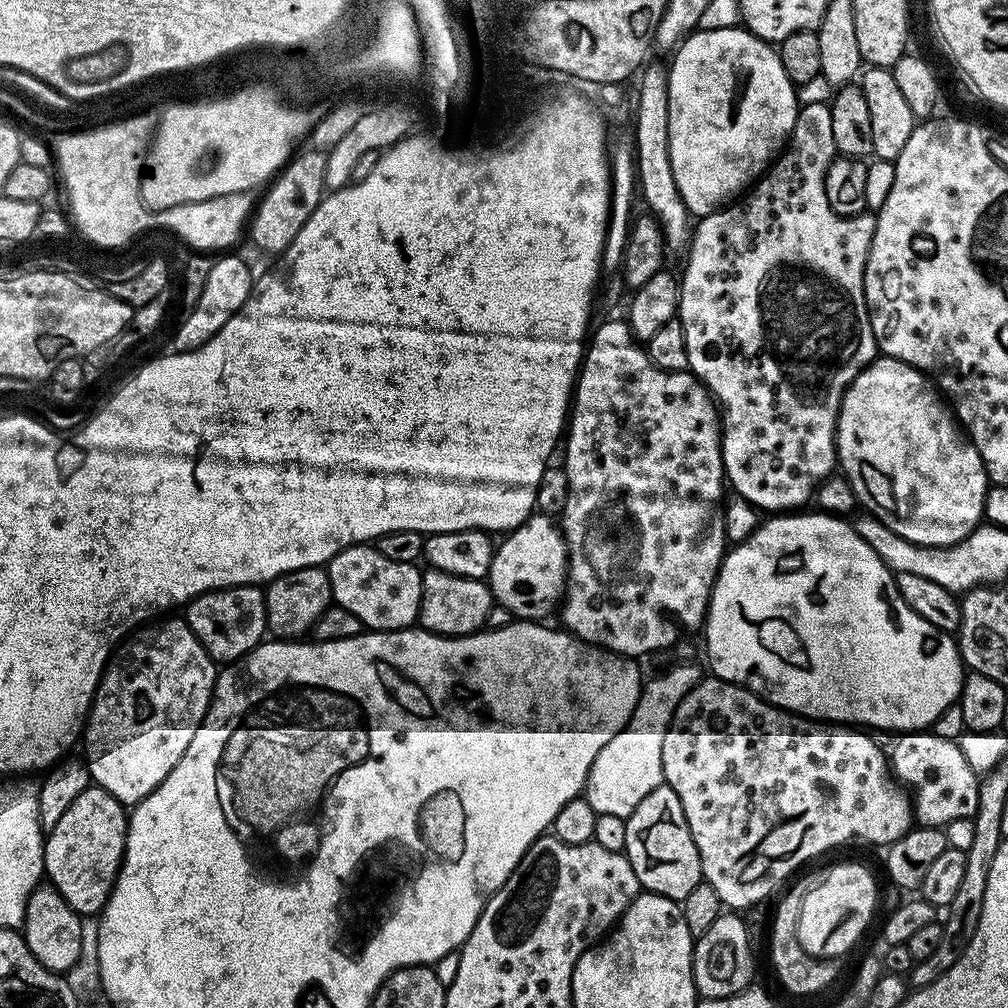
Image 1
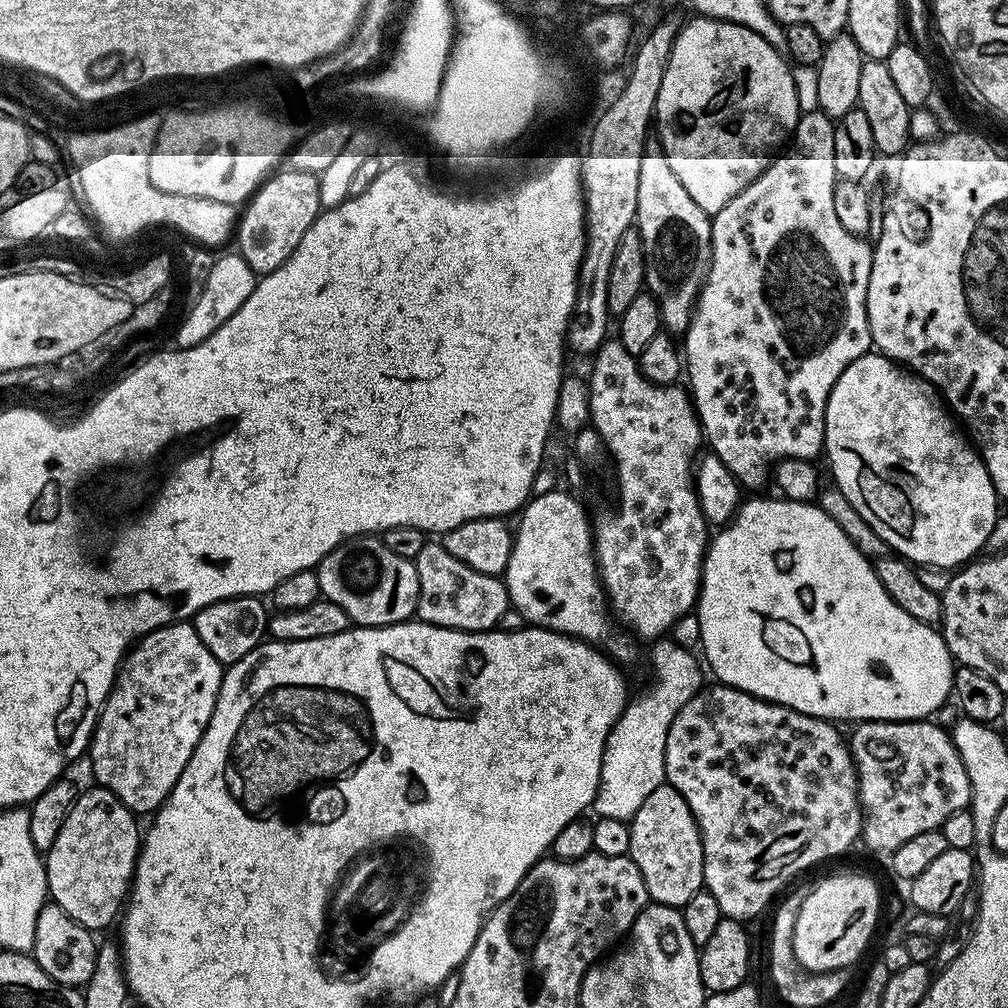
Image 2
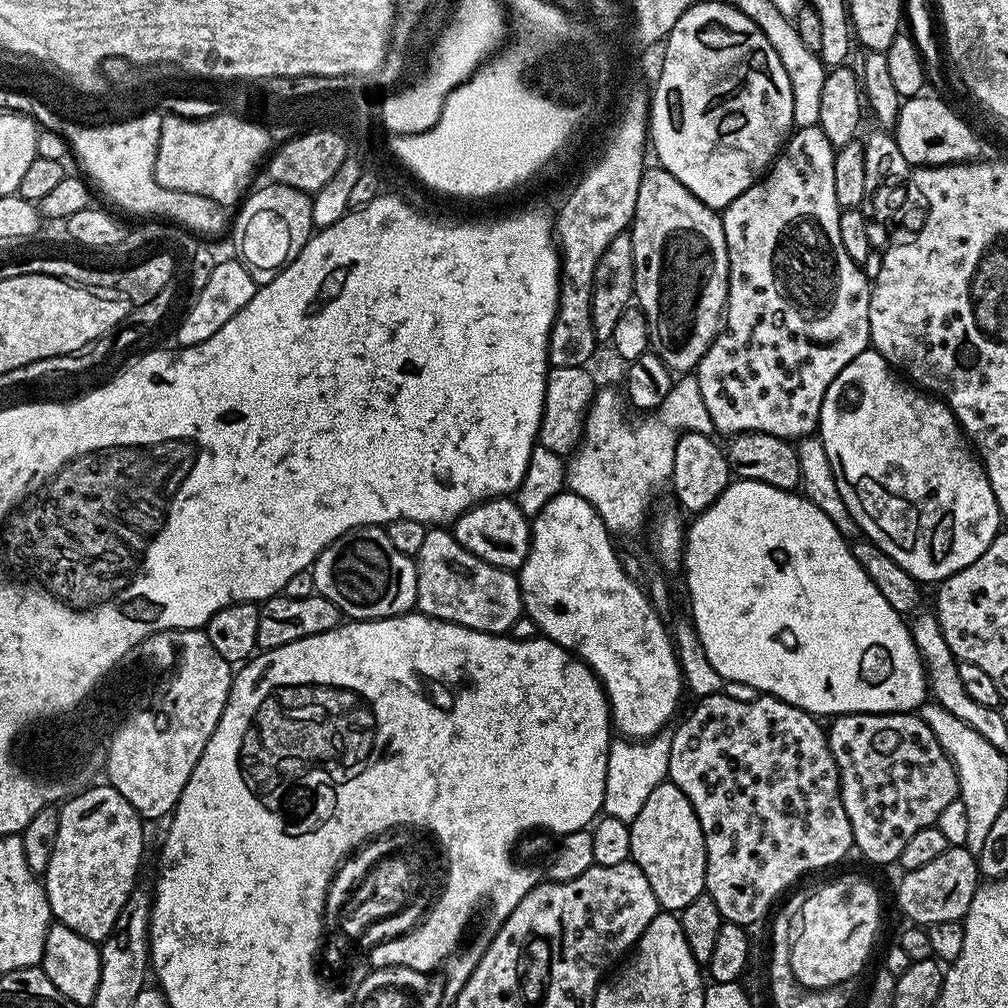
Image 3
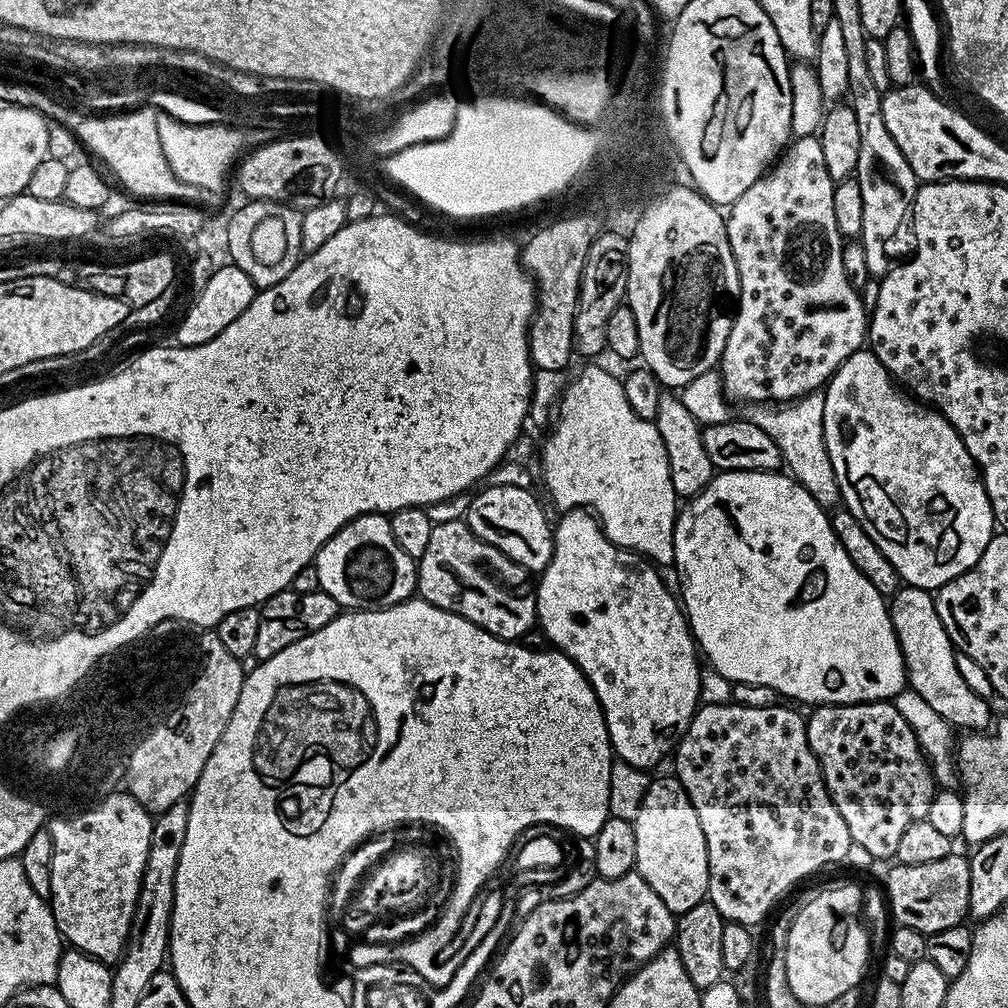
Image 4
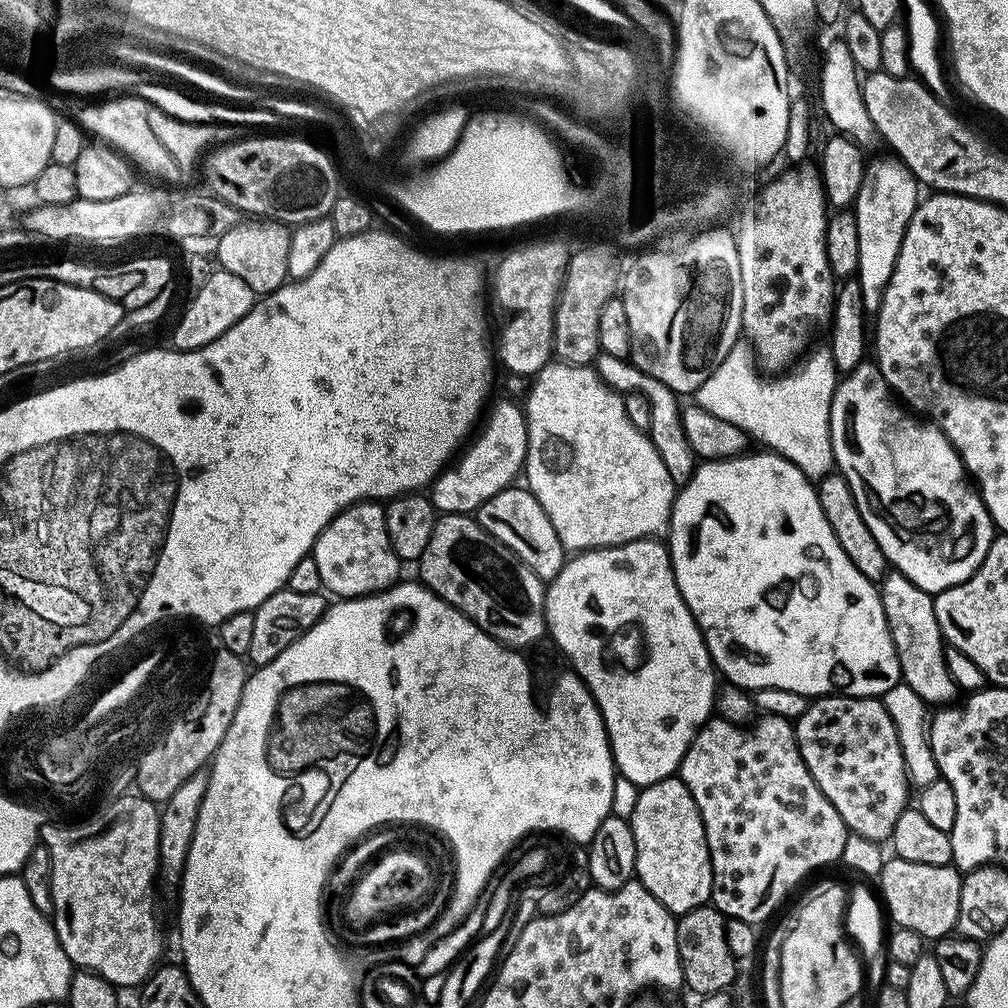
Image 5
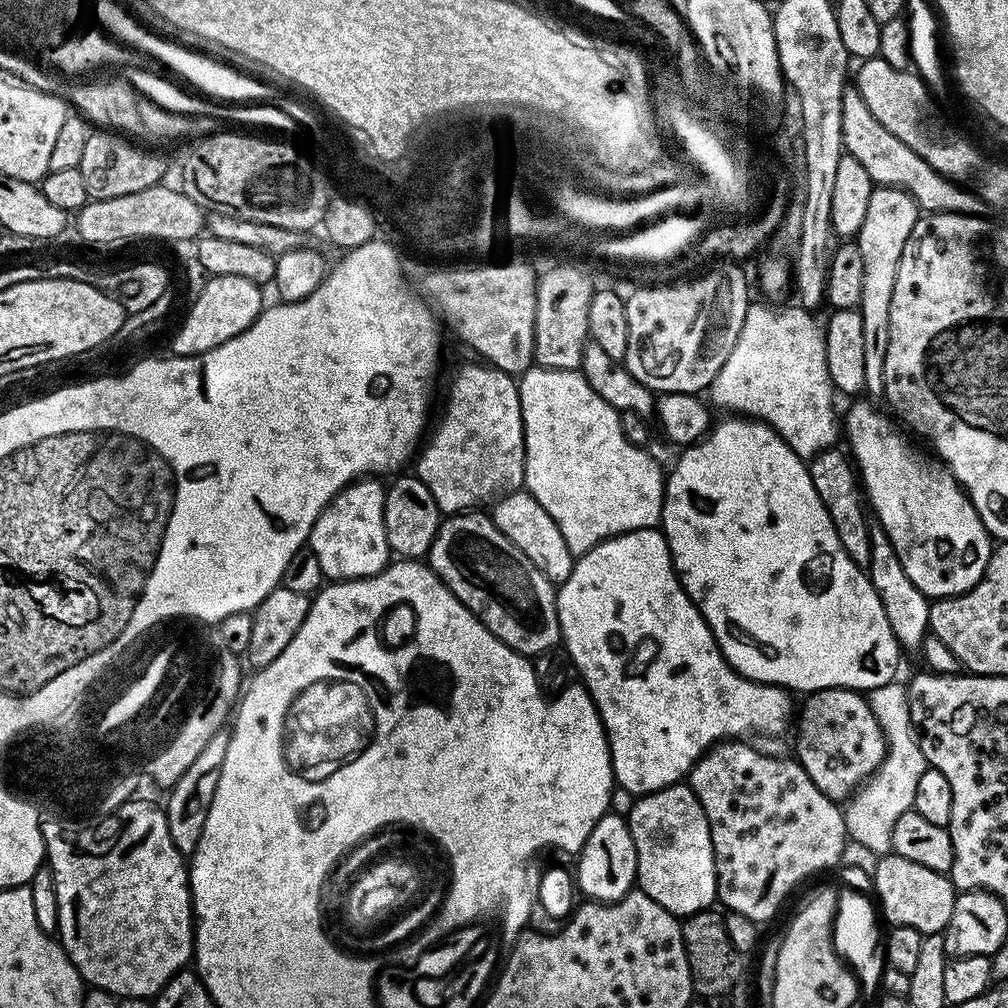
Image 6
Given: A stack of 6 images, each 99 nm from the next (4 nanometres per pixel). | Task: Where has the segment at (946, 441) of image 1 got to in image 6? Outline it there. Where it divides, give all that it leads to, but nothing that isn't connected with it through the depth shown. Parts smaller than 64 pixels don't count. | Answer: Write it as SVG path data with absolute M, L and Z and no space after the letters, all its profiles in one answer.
M864 398L849 403L852 405L848 413L842 416L842 436L848 439L847 451L854 461L867 507L874 520L876 515L875 523L890 538L910 582L914 582L918 590L922 590L929 598L960 596L980 581L992 557L994 544L984 528L982 518L972 505L972 499L943 463L936 458L927 460L922 453L916 452L915 446L908 444L907 438L903 436L905 433L867 402L872 403Z

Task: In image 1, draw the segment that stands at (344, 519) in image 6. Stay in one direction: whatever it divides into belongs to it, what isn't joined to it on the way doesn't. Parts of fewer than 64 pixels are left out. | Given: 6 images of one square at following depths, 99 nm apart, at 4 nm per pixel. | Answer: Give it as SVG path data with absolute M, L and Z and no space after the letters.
M368 542L344 548L326 565L333 601L355 614L368 630L399 630L417 623L422 598L422 572L418 569L416 564L386 558Z

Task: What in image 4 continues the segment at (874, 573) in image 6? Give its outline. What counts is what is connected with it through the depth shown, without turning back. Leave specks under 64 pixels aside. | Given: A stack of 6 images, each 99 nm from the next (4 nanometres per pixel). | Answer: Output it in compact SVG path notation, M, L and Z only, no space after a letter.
M901 586L890 597L888 617L892 623L894 634L900 643L900 653L904 659L904 674L907 687L911 691L917 692L941 718L946 718L946 722L951 724L953 729L968 728L964 730L972 734L983 733L993 723L992 708L988 705L989 701L985 697L974 694L974 690L970 690L970 686L966 686L966 682L962 679L962 674L958 670L958 662L956 661L957 650L950 642L950 634L946 634L946 626L942 626L942 618L938 618L935 595L926 588Z

